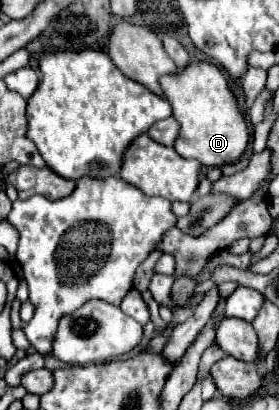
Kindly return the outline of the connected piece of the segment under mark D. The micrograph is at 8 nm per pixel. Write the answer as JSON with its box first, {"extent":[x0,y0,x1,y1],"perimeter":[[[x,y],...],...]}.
{"extent":[161,62,249,166],"perimeter":[[[191,62],[185,70],[179,70],[177,76],[163,76],[161,88],[173,108],[173,118],[181,124],[181,134],[173,148],[183,158],[195,158],[203,166],[225,166],[245,154],[249,128],[227,78],[215,64]]]}

